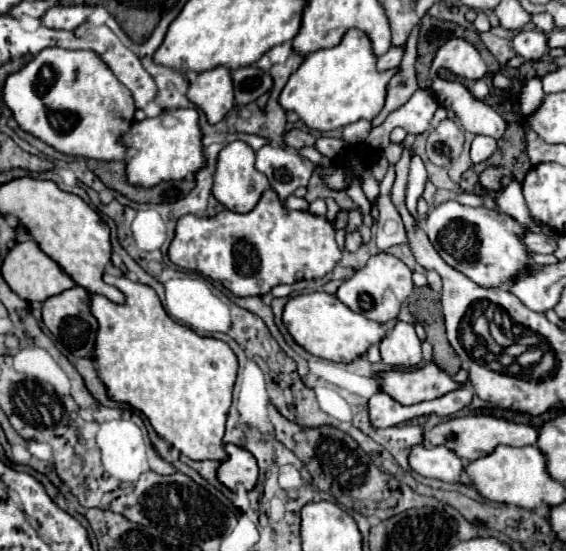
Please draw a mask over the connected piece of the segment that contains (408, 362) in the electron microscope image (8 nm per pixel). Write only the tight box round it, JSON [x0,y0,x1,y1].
[380,321,422,367]

